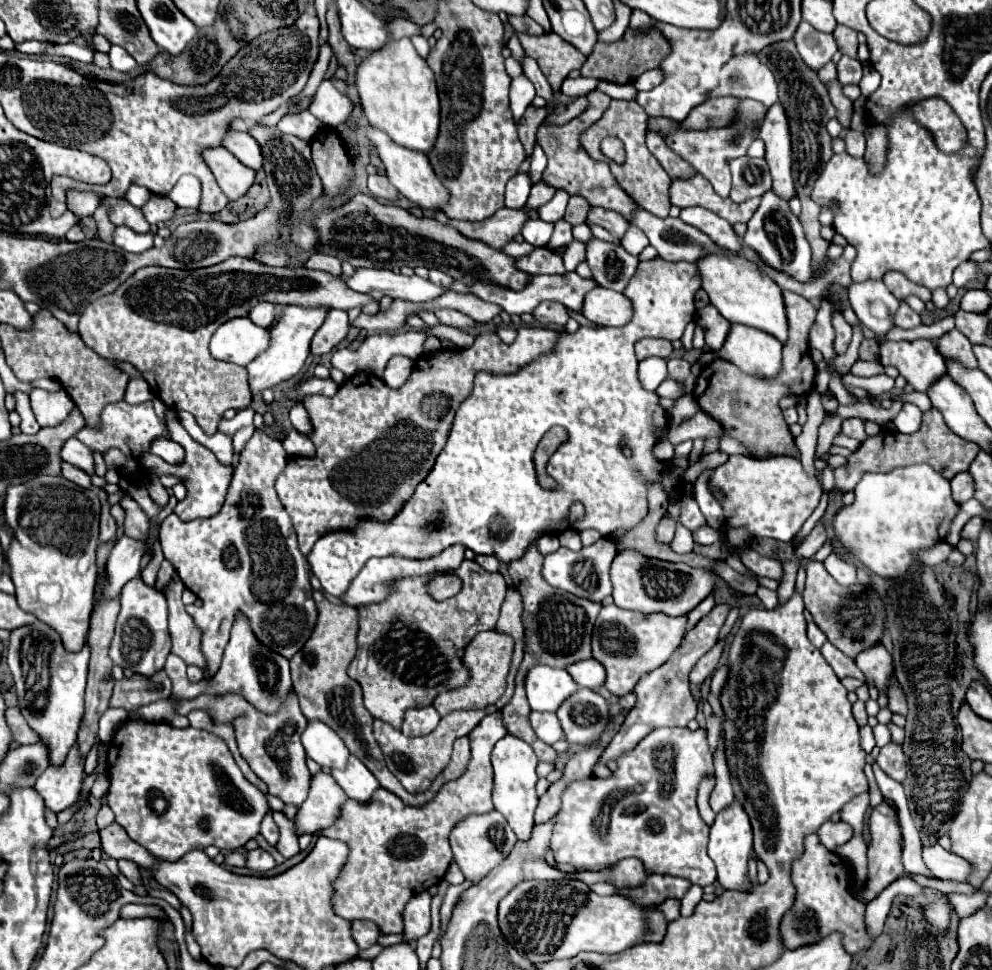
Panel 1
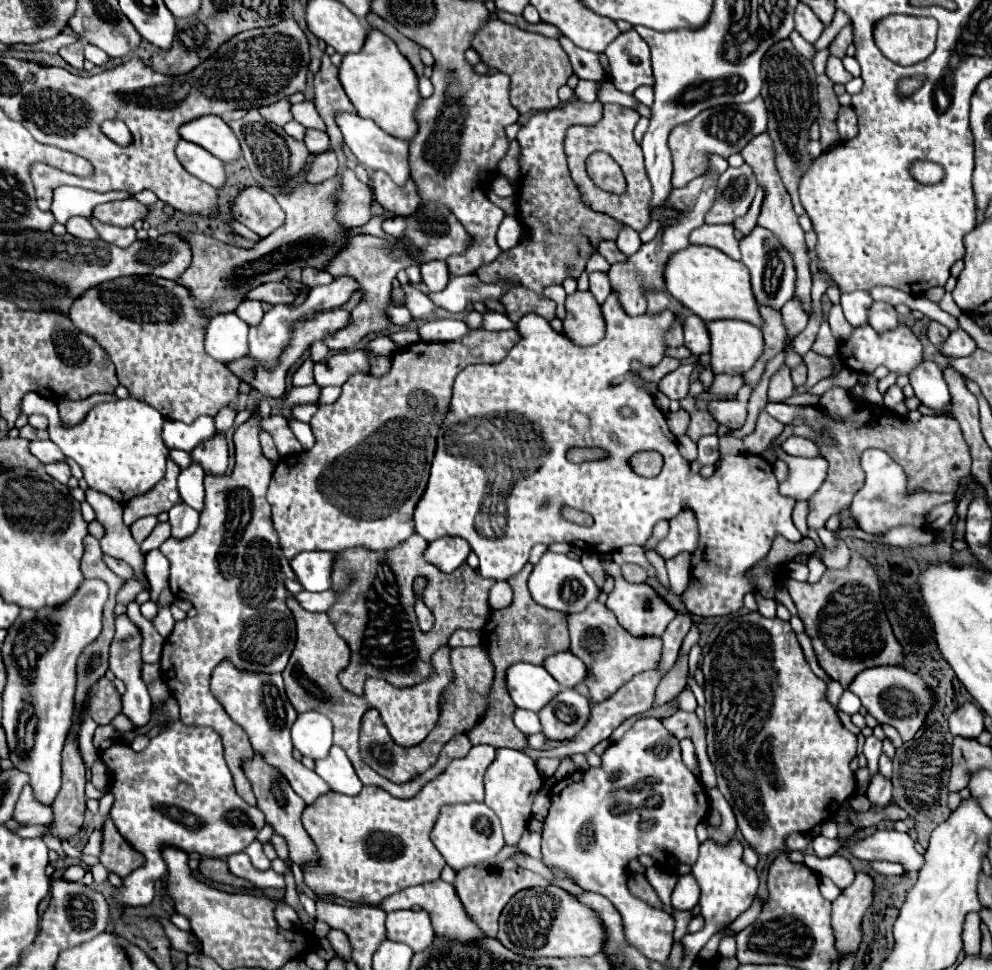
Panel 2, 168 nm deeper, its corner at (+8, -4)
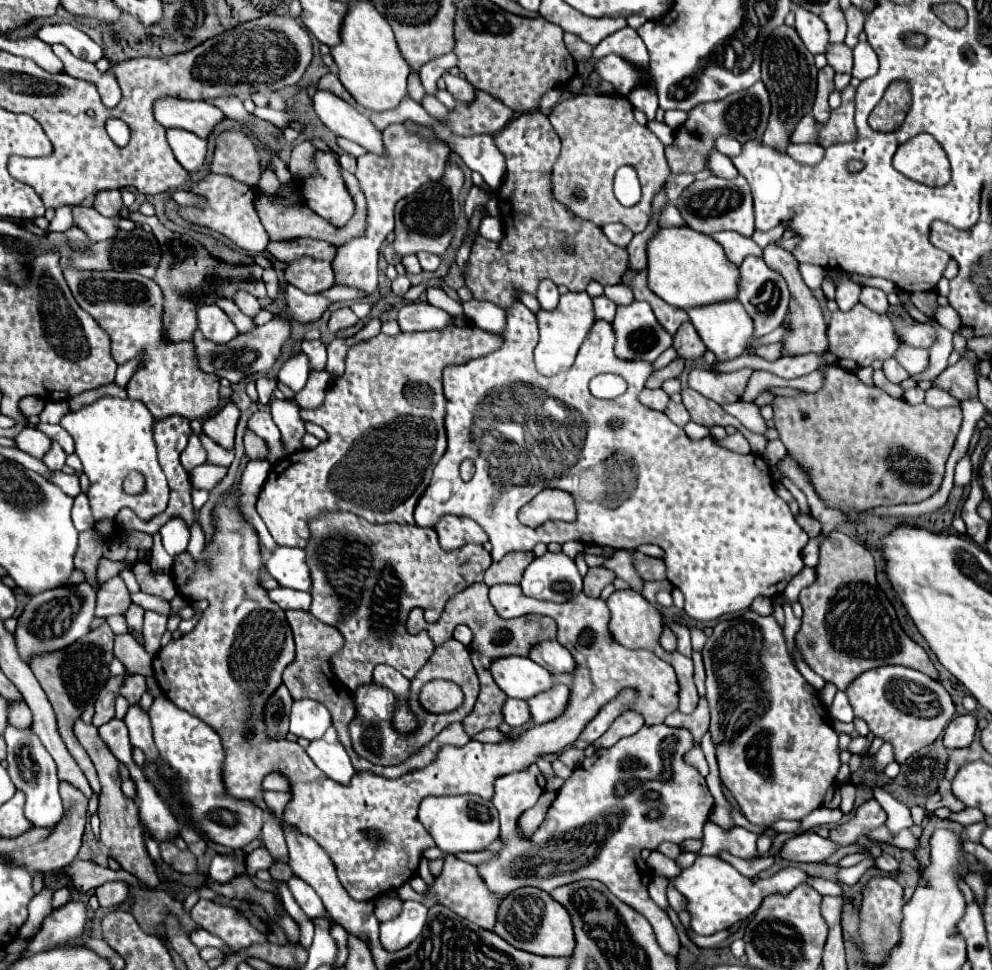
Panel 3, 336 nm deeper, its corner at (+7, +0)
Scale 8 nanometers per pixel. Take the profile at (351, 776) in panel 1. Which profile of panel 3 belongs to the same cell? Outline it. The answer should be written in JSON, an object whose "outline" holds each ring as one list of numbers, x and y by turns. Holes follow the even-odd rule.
{"outline":[[329,728,321,740,311,742,307,754,319,770,323,770,331,780,339,784,349,784,351,776,355,776,355,768,343,744,337,740,335,728]]}

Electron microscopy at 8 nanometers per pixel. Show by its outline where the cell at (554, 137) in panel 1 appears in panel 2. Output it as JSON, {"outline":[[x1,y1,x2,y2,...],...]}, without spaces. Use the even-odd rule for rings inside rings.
{"outline":[[570,100,560,108,534,112,526,124,518,130,520,144,520,184,516,190,516,208,526,236,514,248,502,252,494,262,484,264,476,270,480,282,518,282,520,286,510,288,502,294,500,302,506,310,506,316,516,322,528,312,536,312,546,320,554,318,552,300,544,298,544,288,550,285,562,285,568,276,576,280,586,268,588,258,598,252,602,240,616,240,620,222,584,208,572,178,568,176,568,164,564,156,564,132,572,124,596,124,602,114,600,102,582,102]]}

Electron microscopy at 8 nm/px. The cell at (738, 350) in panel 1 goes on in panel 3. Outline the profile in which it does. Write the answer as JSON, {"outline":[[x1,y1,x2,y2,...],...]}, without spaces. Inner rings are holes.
{"outline":[[739,300,725,302,725,304,711,304,711,306,701,306,701,308,691,308,689,310,689,320,697,328,701,340,705,342,707,350,711,350,717,356,717,362,725,360,735,360,745,354,749,340,753,338,753,320,749,320,749,314,745,308,741,308]]}

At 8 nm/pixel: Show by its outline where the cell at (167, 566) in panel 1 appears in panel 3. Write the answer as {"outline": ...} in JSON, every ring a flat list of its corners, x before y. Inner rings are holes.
{"outline":[[145,610,145,624,143,624,143,640,145,650,155,656,161,648,161,636,167,628,167,616,161,616,153,610]]}

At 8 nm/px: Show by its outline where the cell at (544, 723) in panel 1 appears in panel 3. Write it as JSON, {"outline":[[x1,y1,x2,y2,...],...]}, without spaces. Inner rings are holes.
{"outline":[[507,698,505,706,503,706,503,716,505,716,505,722,509,726,523,726,523,724,529,724,531,722,529,704,525,700]]}

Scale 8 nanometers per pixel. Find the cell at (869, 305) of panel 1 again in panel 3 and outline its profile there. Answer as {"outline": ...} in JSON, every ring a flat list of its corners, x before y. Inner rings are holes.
{"outline":[[853,282,841,284,837,288,837,298,835,298,835,302,839,304,839,310,849,312,859,302,859,294,861,294,861,288,857,284,853,284]]}

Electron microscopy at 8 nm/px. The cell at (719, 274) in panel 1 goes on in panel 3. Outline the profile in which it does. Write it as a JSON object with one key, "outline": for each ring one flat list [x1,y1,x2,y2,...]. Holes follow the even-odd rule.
{"outline":[[661,228,647,246,649,288,667,304,689,310,719,302,737,300,739,268,729,264,721,244,711,236,693,232,691,228]]}

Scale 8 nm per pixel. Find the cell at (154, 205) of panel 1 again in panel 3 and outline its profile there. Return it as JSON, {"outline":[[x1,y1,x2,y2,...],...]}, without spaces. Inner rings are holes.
{"outline":[[105,190,95,196,93,208,103,216,117,216,123,210,123,200,119,190]]}

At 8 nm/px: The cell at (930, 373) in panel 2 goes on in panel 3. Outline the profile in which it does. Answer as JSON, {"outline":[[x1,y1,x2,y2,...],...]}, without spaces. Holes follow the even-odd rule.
{"outline":[[903,344,903,346,897,350,895,358,897,358,897,362,899,362,911,376,921,374,921,372,929,366,929,352,923,350,923,348,907,346,907,344]]}

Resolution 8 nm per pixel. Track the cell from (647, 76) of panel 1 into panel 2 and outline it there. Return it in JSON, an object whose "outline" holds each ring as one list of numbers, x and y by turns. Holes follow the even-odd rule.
{"outline":[[640,86,640,88,634,92,634,96,636,96,636,100,640,100,642,104,646,104,646,106,650,108,654,100,654,91,650,86]]}

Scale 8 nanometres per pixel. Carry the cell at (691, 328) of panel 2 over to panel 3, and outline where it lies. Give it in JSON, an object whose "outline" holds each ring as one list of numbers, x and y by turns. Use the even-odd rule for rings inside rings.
{"outline":[[685,322,681,324,681,328,677,330,677,334,673,336,673,348,677,350,679,358,683,360,693,360,693,358,701,358,705,354,705,344,703,340,699,338,697,330,693,328,691,322]]}

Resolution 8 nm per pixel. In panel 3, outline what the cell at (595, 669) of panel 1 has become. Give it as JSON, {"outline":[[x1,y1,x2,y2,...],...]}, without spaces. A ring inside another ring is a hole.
{"outline":[[557,640,535,644,533,650,529,652,529,658,539,666,543,666,545,670,549,670,551,674,563,674,563,672,573,674,577,670,577,662,573,660,571,652,563,648]]}

